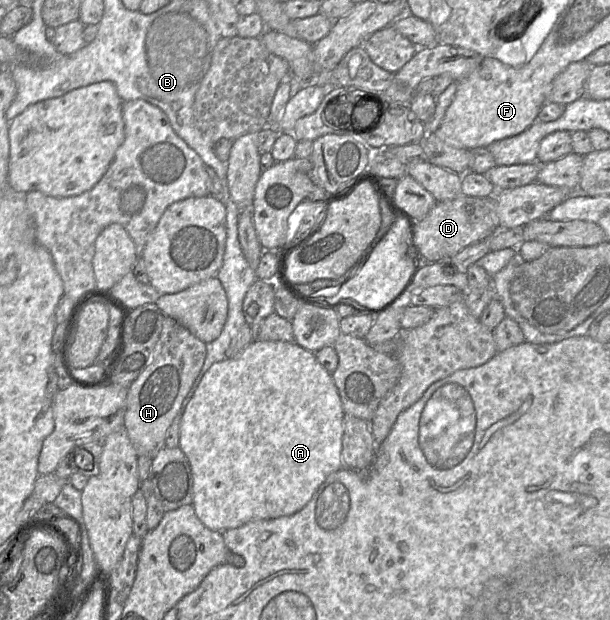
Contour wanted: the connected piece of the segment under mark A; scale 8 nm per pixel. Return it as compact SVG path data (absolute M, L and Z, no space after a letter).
M252 341L236 358L215 362L204 374L189 401L179 428L179 448L188 458L193 476L192 505L199 520L210 530L224 532L257 519L274 519L294 514L313 497L327 477L342 467L342 439L346 413L337 387L329 373L316 359L315 353L296 342Z

